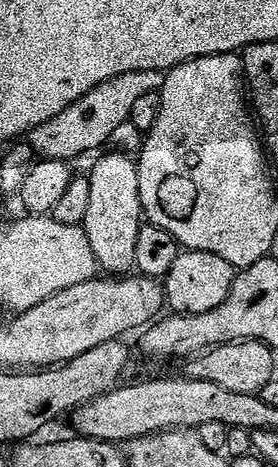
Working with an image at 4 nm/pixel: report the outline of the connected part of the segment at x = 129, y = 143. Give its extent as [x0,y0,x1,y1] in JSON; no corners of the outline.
[30,71,165,161]

